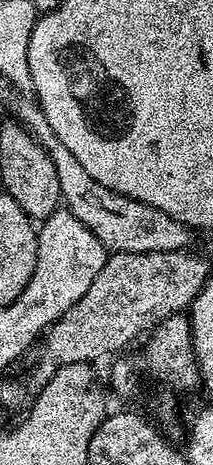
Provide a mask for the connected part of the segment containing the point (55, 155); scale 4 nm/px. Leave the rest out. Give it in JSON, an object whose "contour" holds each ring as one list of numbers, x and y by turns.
{"contour":[[29,102,19,110,17,119,34,136,40,147,51,156,52,165,56,168,57,177,60,178,60,190,65,207,111,253,127,252,128,254,144,254,145,252,181,252,189,249,192,229,176,222,164,210,156,210,156,206,148,206,139,200,128,198,124,194,116,194,116,190,108,190,108,186,100,186,76,158,72,158,72,150,52,134,52,126,48,126,48,118,44,118,37,103]]}

